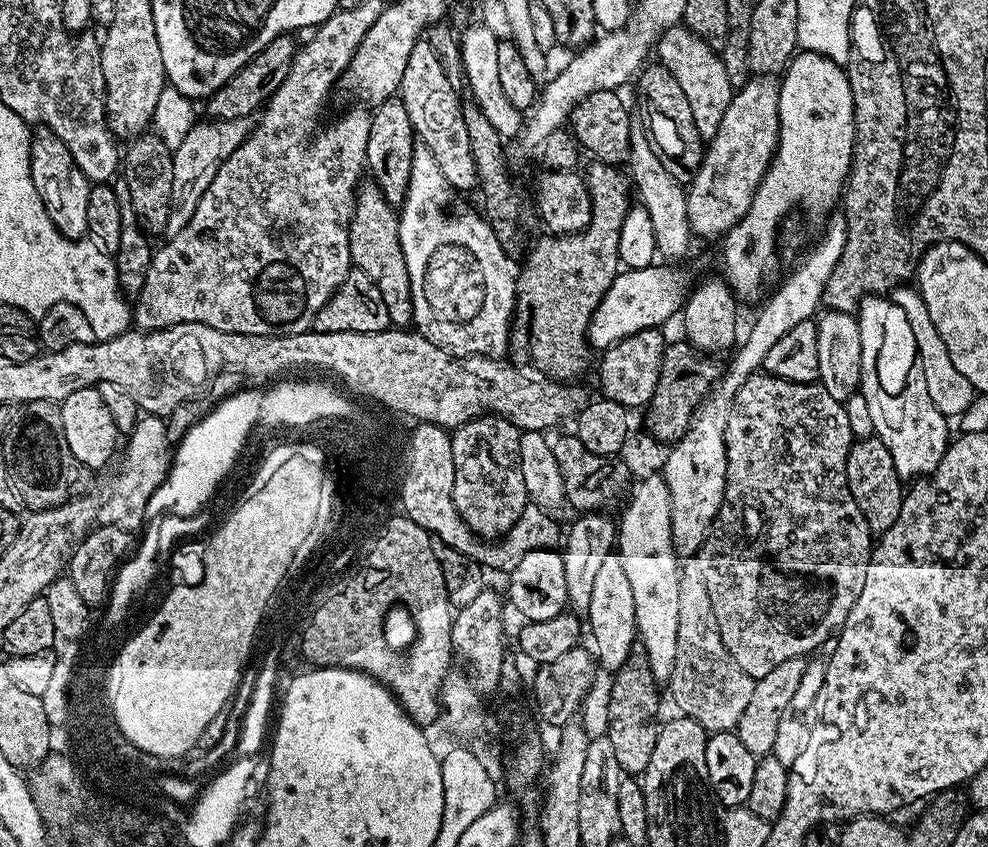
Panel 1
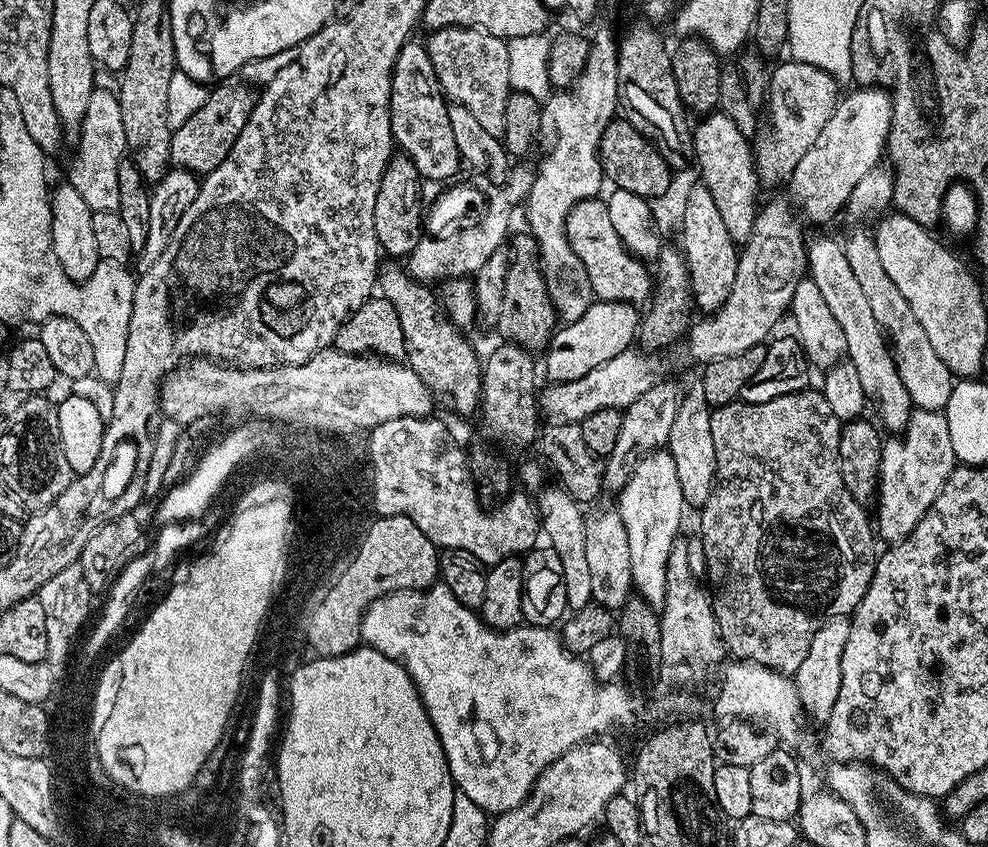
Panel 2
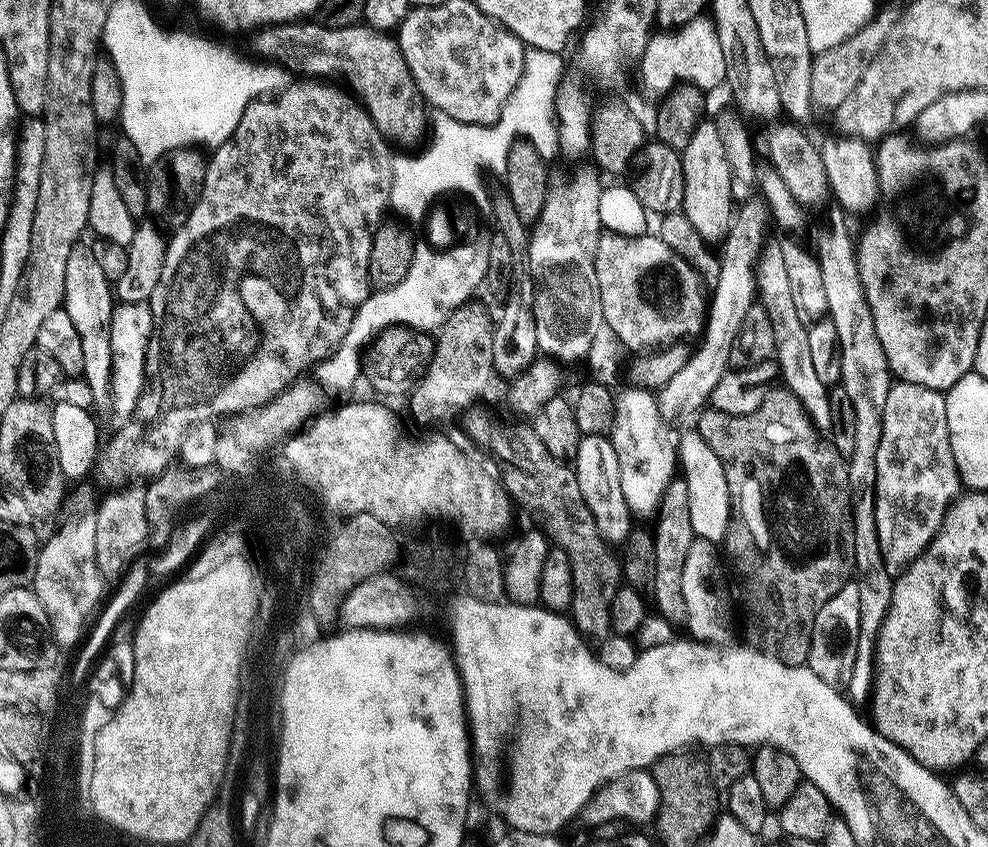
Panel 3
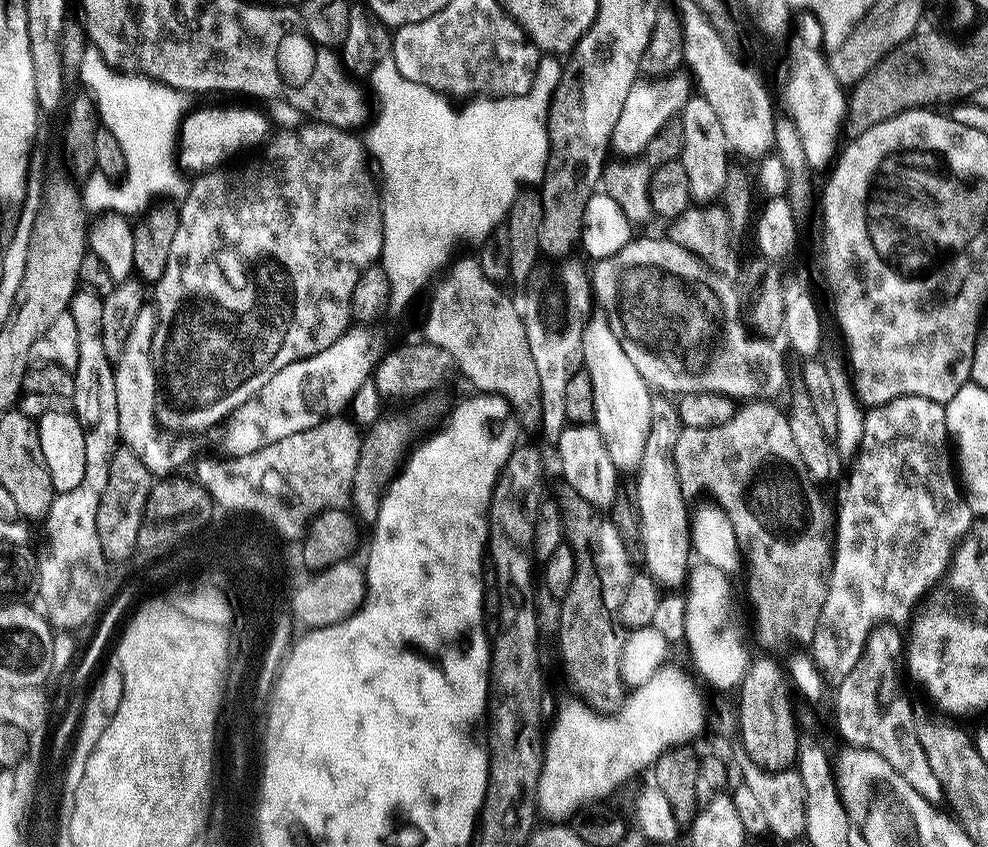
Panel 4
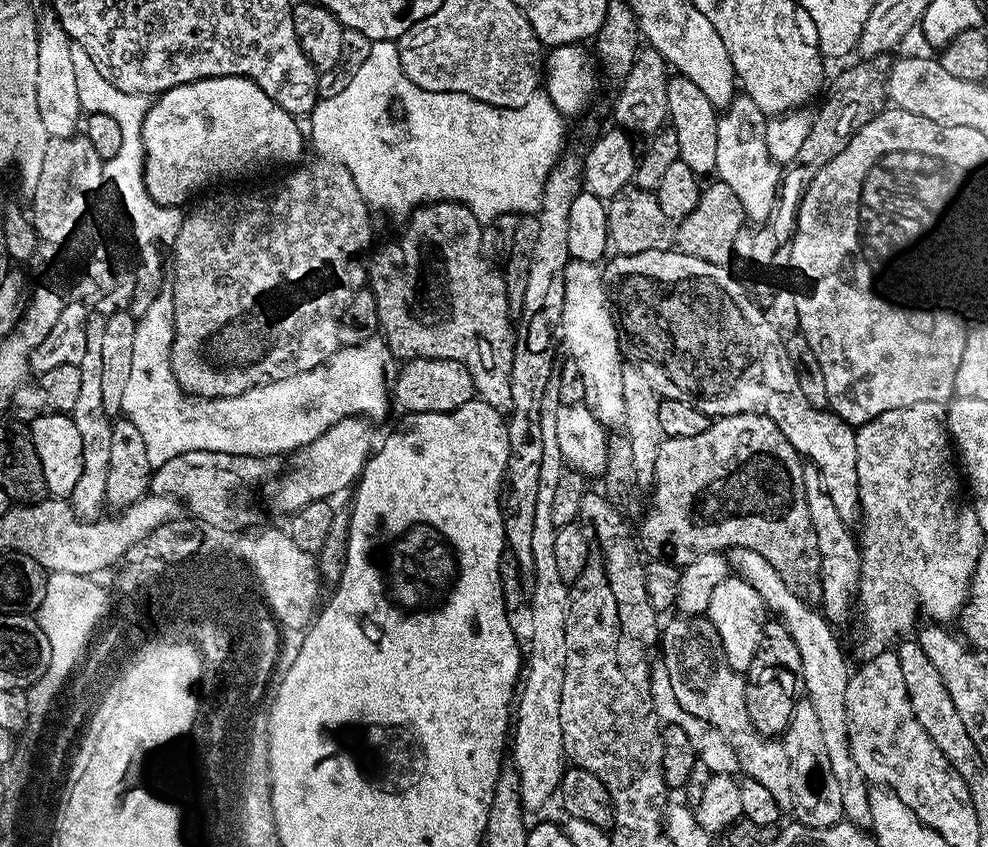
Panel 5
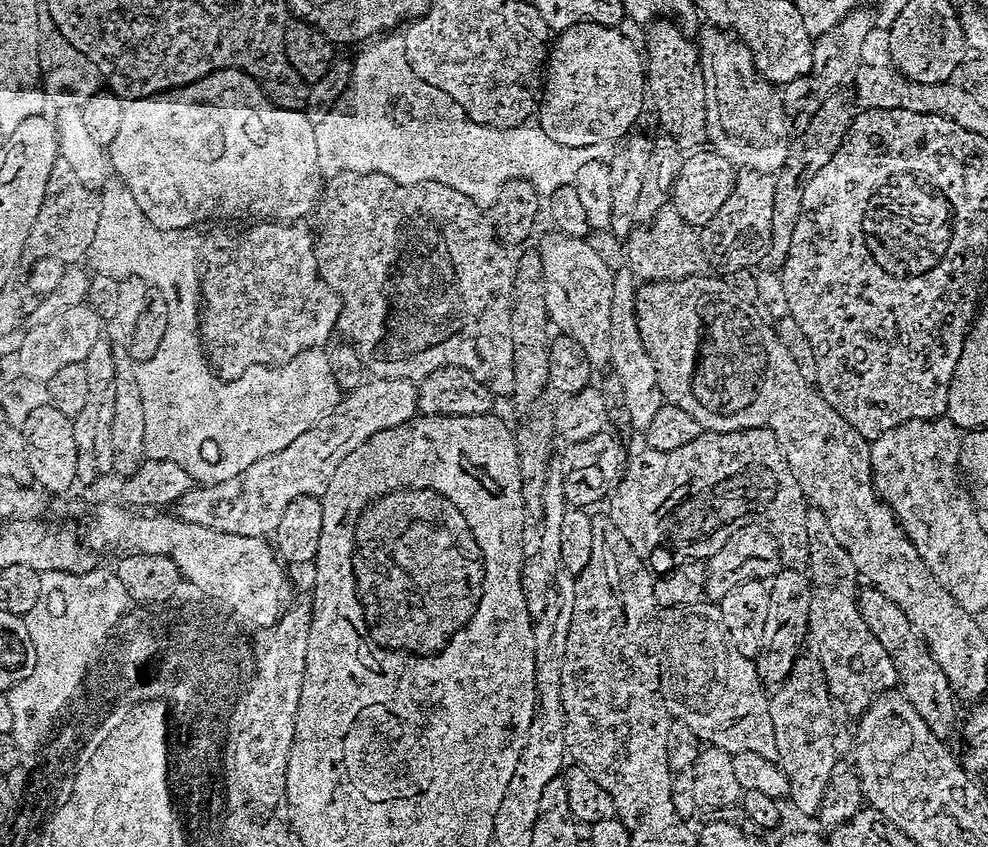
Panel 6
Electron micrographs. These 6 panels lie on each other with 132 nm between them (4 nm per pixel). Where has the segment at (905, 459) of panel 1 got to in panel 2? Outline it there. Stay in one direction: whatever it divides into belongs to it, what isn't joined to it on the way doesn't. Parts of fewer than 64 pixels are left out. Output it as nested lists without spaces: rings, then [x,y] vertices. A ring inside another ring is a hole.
[[[818,236],[808,245],[808,274],[815,283],[815,286],[822,293],[822,298],[826,301],[826,306],[829,306],[833,311],[834,318],[839,322],[842,332],[846,337],[847,350],[845,355],[847,359],[854,364],[856,371],[860,377],[862,386],[867,394],[867,397],[878,403],[878,414],[880,416],[879,423],[887,430],[903,431],[905,425],[914,411],[913,402],[906,390],[894,362],[891,347],[888,345],[887,336],[878,324],[878,320],[874,317],[871,305],[858,281],[855,277],[852,268],[849,266],[848,258],[845,256],[843,245],[838,241],[832,240],[828,236]]]

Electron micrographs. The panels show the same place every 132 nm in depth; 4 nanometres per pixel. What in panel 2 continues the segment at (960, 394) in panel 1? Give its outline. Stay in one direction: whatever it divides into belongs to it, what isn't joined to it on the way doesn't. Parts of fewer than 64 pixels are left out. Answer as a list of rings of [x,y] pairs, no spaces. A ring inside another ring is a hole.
[[[860,228],[854,229],[843,248],[849,266],[858,279],[874,313],[878,324],[884,330],[889,340],[897,372],[916,408],[926,409],[928,412],[943,411],[948,404],[954,374],[944,362],[938,358],[926,335],[926,330],[919,325],[914,310],[906,298],[899,293],[898,286],[891,281],[882,262],[879,261],[878,250],[873,235]]]

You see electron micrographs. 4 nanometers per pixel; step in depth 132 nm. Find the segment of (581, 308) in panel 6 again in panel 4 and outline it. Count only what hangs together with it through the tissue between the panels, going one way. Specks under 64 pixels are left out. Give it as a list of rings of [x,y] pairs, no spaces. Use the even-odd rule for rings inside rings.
[[[603,314],[593,315],[588,322],[583,367],[590,374],[590,382],[594,382],[594,427],[602,434],[602,442],[606,442],[606,450],[610,450],[616,469],[621,473],[635,473],[648,455],[654,396],[651,396],[653,393],[642,374],[638,374],[634,362],[630,362],[623,342],[608,327],[608,318]]]

